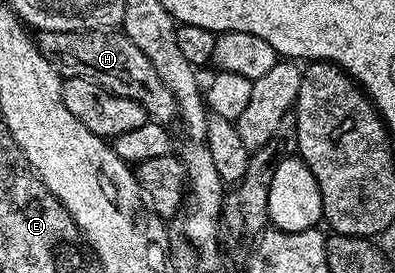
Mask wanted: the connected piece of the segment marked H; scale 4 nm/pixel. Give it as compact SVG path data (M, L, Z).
M124 31L43 32L36 37L36 41L37 49L41 51L43 58L47 58L47 62L51 62L51 66L65 80L87 78L91 82L103 86L103 90L107 90L111 94L131 98L144 106L146 117L154 124L169 126L172 125L172 120L178 119L175 94L171 90L167 90L167 82L163 82L163 78L159 78L159 73L155 71L155 66L151 66L151 58L147 58L147 54L143 54L143 50L139 50L139 46L135 46L135 42L131 42L131 38L127 38Z

